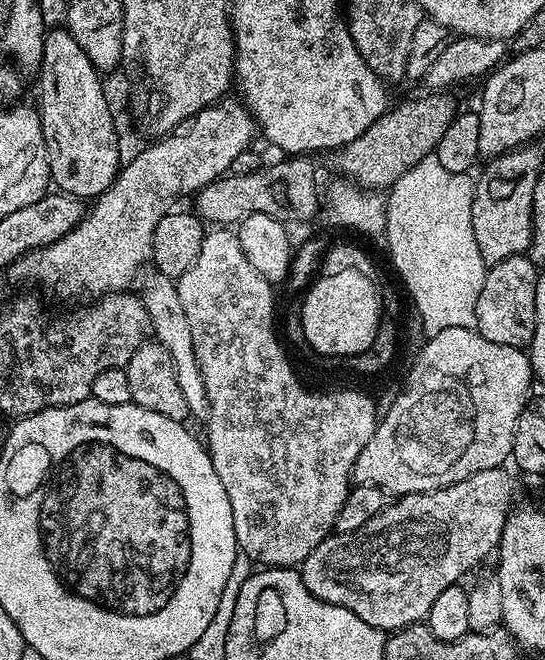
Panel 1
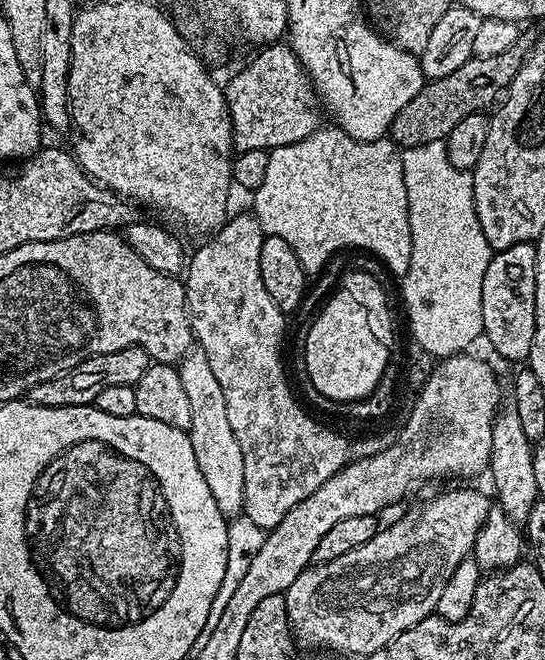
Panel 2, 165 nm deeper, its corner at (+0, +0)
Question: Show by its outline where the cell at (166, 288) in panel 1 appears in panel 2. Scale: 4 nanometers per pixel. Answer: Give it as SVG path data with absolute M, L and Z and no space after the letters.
M189 352L178 367L182 387L190 397L190 426L186 431L194 446L198 470L202 470L206 486L210 486L210 494L214 494L218 510L222 510L225 518L235 518L241 515L244 507L242 446L238 446L238 438L234 438L234 430L230 430L230 418L226 418L226 394L222 394L222 386L218 383L214 370L210 370L210 362L204 352Z

